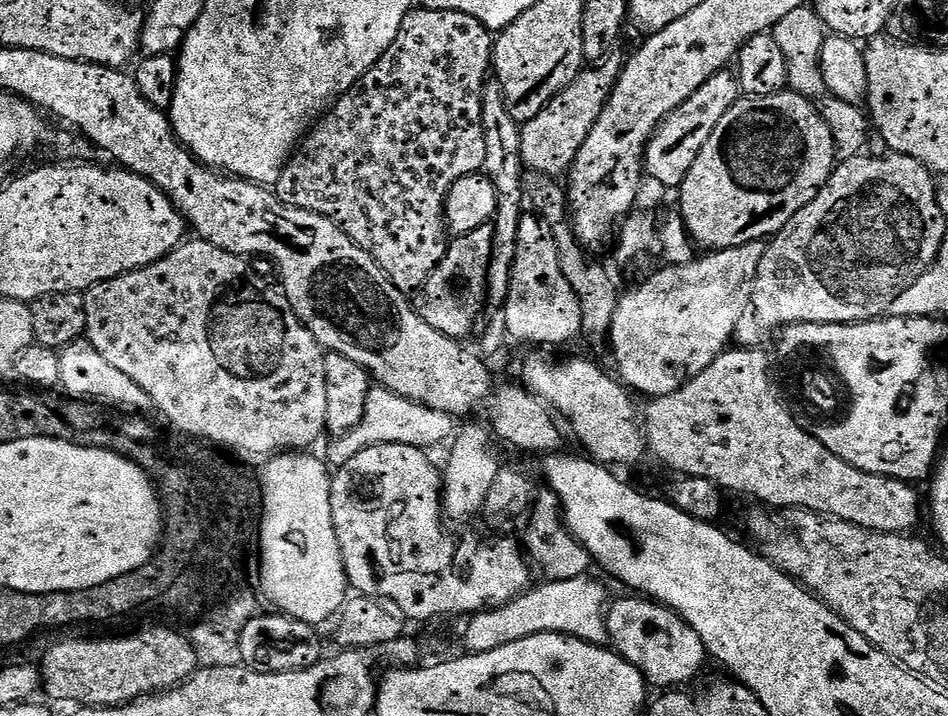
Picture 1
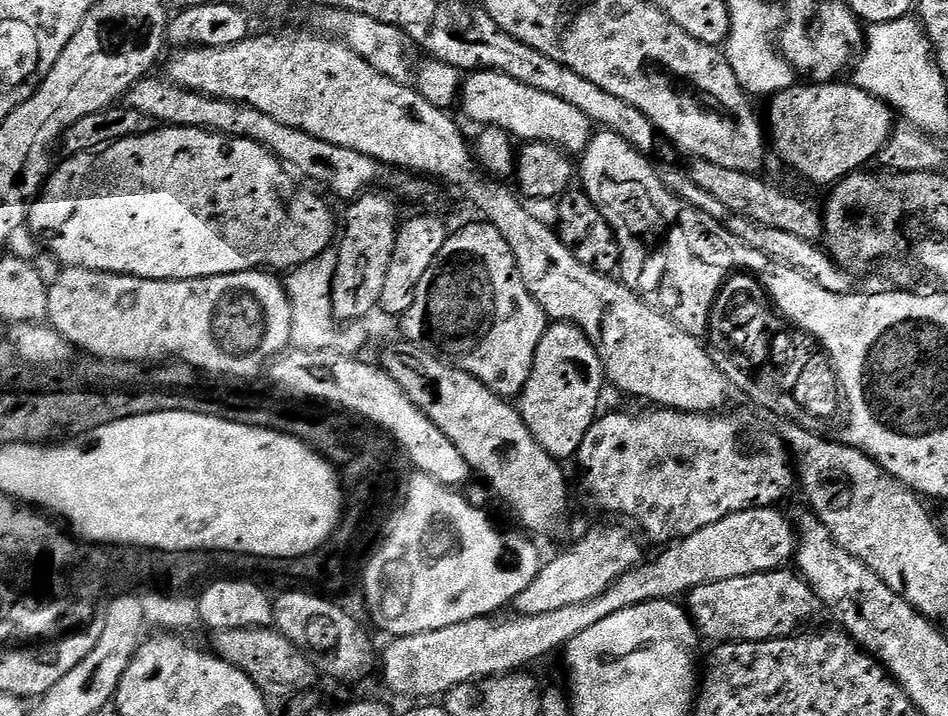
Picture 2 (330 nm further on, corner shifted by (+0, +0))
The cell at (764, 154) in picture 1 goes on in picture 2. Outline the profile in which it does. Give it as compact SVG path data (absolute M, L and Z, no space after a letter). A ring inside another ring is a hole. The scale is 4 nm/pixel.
M815 82L809 83L809 88L801 88L801 86L795 86L780 92L771 97L770 103L772 105L768 108L768 124L766 120L766 128L770 133L770 148L780 155L780 160L788 168L793 168L798 175L804 180L809 180L812 184L828 184L827 186L835 185L837 182L844 179L846 176L851 176L852 173L861 171L868 163L875 161L879 157L881 150L886 146L888 137L892 135L892 129L894 127L893 109L889 108L884 101L877 98L877 96L871 96L868 92L863 92L861 88L856 87L855 83L848 82L848 84L840 84L844 82L829 82L827 84L817 84Z

